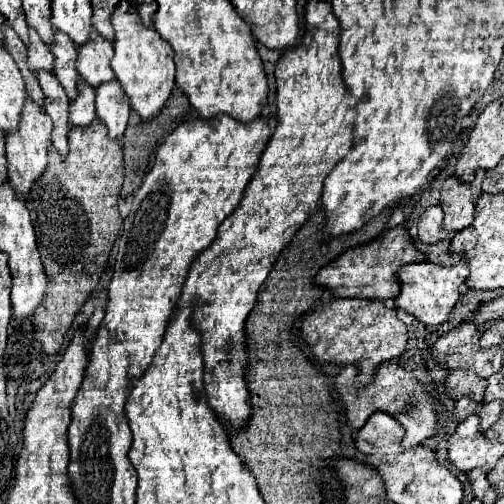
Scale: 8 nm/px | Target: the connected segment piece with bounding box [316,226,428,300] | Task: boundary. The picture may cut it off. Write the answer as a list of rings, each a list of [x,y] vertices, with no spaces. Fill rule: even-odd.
[[[396,226],[386,232],[384,238],[372,240],[368,244],[356,246],[340,254],[334,262],[324,266],[316,276],[316,284],[330,288],[342,298],[368,298],[368,300],[388,300],[400,294],[400,280],[396,272],[412,262],[428,260],[412,242],[406,226]]]

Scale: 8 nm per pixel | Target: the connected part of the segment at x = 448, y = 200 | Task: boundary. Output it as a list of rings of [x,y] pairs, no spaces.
[[[478,170],[474,182],[462,182],[458,176],[448,176],[442,184],[440,206],[444,210],[444,228],[446,230],[464,230],[474,222],[476,200],[482,194],[482,180],[486,172]]]

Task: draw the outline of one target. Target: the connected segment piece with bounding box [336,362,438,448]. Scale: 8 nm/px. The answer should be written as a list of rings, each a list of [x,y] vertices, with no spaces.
[[[386,362],[376,370],[374,380],[364,386],[364,388],[356,388],[354,386],[354,378],[356,378],[358,370],[356,366],[344,366],[340,370],[340,374],[336,376],[336,390],[340,394],[340,398],[344,400],[346,406],[346,416],[348,416],[348,424],[352,428],[362,428],[364,422],[368,420],[368,416],[376,410],[382,410],[386,414],[390,414],[392,418],[396,418],[404,428],[406,428],[406,436],[402,440],[404,448],[412,448],[422,444],[426,438],[434,436],[438,432],[438,418],[436,418],[436,408],[434,402],[428,394],[426,384],[422,384],[412,372],[404,370],[400,364],[394,362]]]

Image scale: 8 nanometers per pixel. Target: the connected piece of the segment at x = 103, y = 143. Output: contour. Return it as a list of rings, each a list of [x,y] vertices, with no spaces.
[[[100,120],[86,128],[70,128],[68,142],[68,158],[60,158],[54,146],[48,148],[48,170],[26,198],[48,276],[46,300],[40,310],[36,310],[32,324],[34,336],[48,356],[60,352],[64,336],[76,312],[94,292],[122,228],[118,212],[118,192],[124,182],[122,144],[108,138],[106,126]]]

